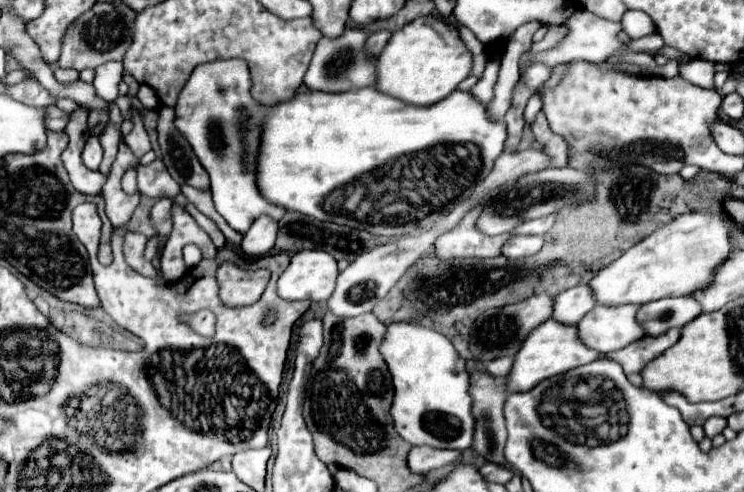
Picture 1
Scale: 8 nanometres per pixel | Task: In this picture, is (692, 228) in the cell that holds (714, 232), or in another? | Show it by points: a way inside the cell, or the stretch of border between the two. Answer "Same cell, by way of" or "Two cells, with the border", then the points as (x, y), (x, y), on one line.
Same cell, by way of (704, 224)

